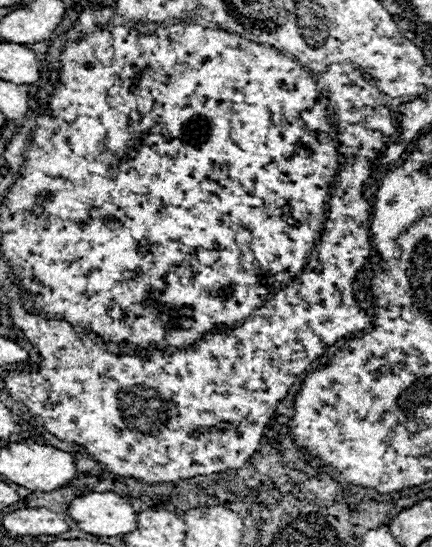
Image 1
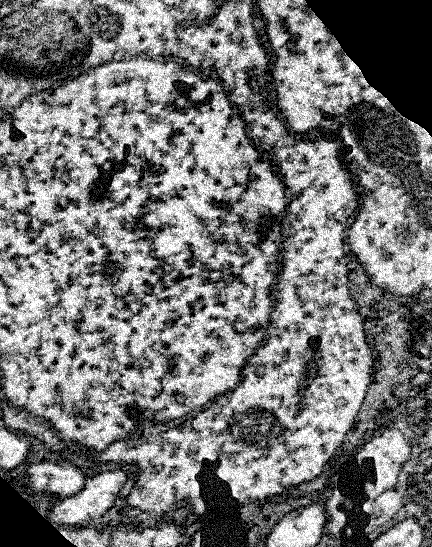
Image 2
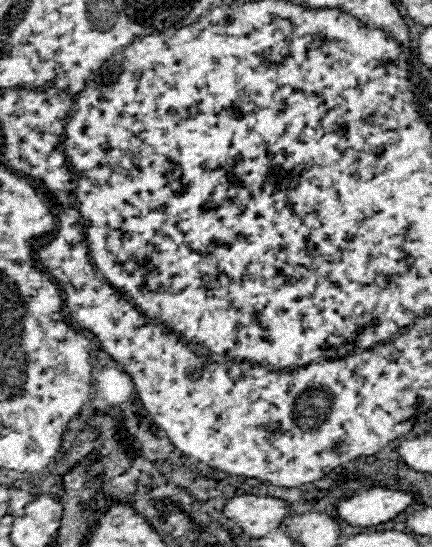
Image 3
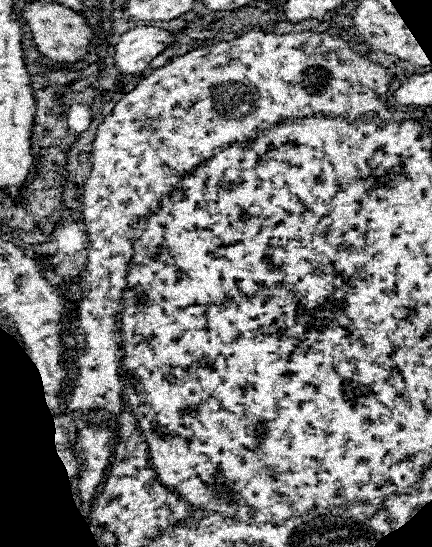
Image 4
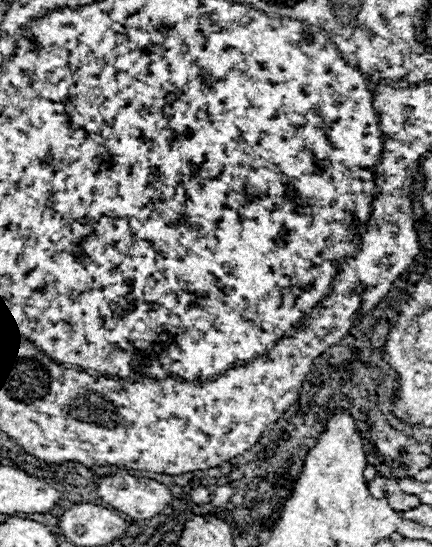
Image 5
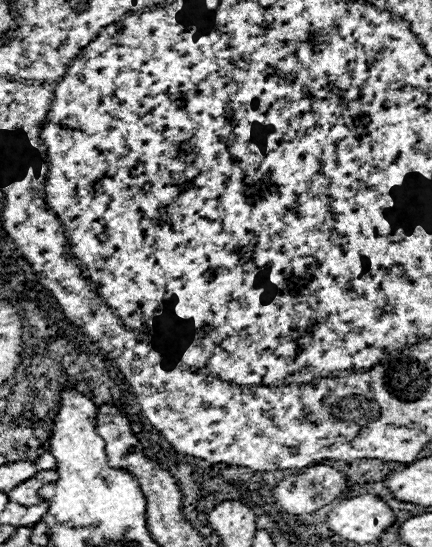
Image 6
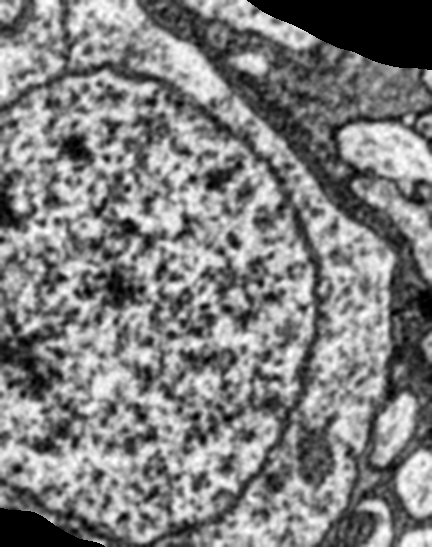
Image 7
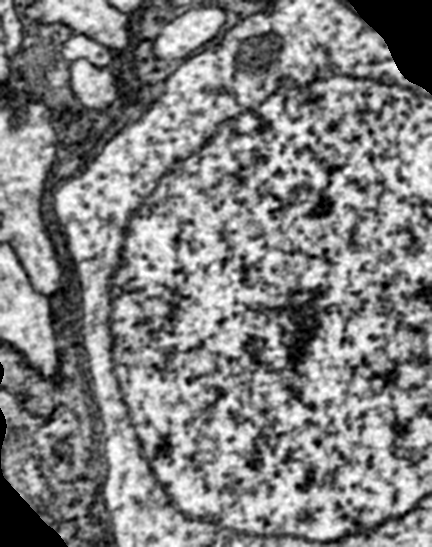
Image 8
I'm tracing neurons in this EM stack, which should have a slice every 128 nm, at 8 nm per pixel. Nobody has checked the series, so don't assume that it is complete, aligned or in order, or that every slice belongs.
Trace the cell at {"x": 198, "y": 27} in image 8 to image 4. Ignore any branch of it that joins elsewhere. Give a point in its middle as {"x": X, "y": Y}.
{"x": 133, "y": 50}

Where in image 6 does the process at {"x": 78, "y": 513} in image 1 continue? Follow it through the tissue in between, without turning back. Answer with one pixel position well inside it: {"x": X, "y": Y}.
{"x": 428, "y": 483}

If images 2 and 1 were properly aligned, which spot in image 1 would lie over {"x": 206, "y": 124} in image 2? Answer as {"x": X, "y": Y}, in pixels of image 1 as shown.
{"x": 317, "y": 163}

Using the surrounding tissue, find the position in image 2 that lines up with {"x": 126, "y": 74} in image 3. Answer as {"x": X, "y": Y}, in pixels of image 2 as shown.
{"x": 133, "y": 71}

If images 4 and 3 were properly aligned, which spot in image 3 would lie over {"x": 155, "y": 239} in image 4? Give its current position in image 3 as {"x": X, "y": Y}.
{"x": 183, "y": 336}

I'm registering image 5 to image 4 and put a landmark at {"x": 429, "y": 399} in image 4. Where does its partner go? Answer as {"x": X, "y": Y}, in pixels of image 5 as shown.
{"x": 107, "y": 51}

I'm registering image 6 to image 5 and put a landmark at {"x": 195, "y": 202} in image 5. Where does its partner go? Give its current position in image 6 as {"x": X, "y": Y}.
{"x": 236, "y": 202}

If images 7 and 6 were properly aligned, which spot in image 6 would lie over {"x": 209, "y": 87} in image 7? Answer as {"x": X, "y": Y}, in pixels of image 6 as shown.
{"x": 34, "y": 228}

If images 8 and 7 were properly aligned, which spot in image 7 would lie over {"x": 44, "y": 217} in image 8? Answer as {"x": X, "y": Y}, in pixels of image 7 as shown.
{"x": 389, "y": 218}

